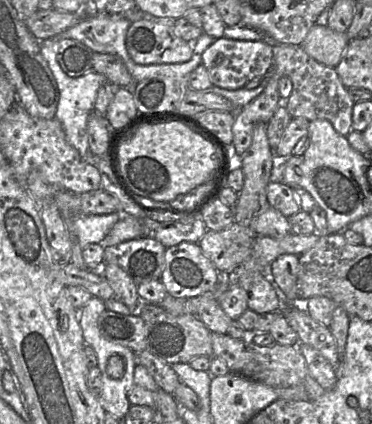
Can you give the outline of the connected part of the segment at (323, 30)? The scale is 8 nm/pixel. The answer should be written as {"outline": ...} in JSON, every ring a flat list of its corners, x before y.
{"outline":[[314,24,300,46,317,62,335,68,349,41,346,32,337,32,326,25]]}

